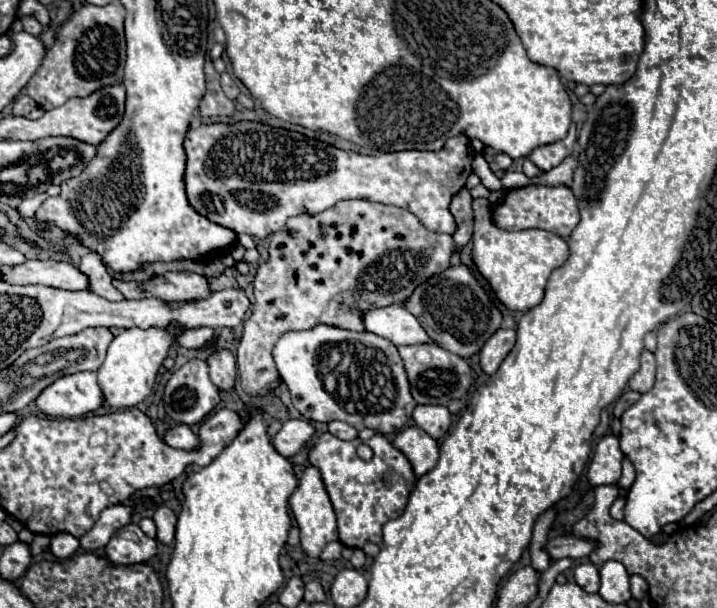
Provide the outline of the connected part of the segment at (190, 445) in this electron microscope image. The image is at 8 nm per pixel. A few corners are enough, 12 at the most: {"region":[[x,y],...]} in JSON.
{"region":[[188,425],[164,433],[164,443],[176,449],[198,447],[198,437]]}

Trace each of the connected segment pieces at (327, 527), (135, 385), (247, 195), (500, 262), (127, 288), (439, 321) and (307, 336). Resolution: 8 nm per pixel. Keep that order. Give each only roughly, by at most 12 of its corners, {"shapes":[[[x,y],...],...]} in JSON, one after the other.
{"shapes":[[[308,465],[290,495],[300,545],[318,557],[338,539],[320,471]],[[178,323],[124,329],[98,369],[106,405],[152,393]],[[264,123],[186,133],[202,217],[264,239],[342,199],[454,233],[466,135],[360,155]],[[474,199],[478,271],[512,311],[542,301],[566,239],[506,231]],[[190,271],[146,281],[114,279],[126,299],[190,301],[210,297],[208,281]],[[464,263],[404,307],[438,347],[466,359],[502,323]],[[288,331],[274,361],[292,405],[396,433],[416,407],[394,345]]]}

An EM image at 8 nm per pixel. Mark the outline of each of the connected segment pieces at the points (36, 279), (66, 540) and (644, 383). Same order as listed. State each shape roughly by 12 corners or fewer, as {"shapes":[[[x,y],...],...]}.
{"shapes":[[[44,259],[14,269],[10,283],[86,291],[90,281],[76,265]],[[69,533],[50,539],[50,552],[58,560],[68,559],[80,548]],[[640,355],[640,369],[630,379],[630,389],[646,393],[654,385],[654,355]]]}

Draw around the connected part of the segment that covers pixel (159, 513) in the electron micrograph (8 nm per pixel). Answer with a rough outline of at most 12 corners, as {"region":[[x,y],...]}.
{"region":[[160,505],[152,519],[158,527],[156,539],[174,541],[176,515]]}

